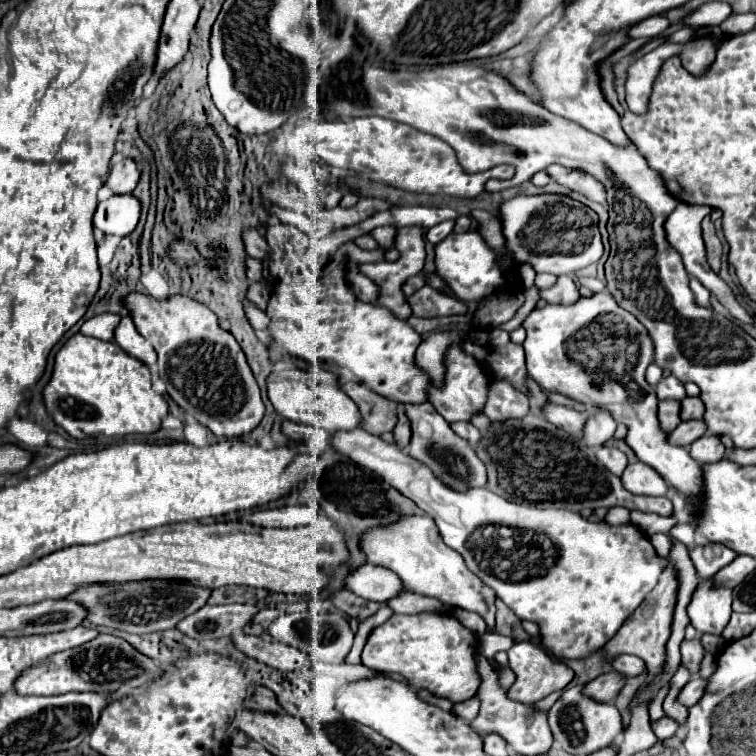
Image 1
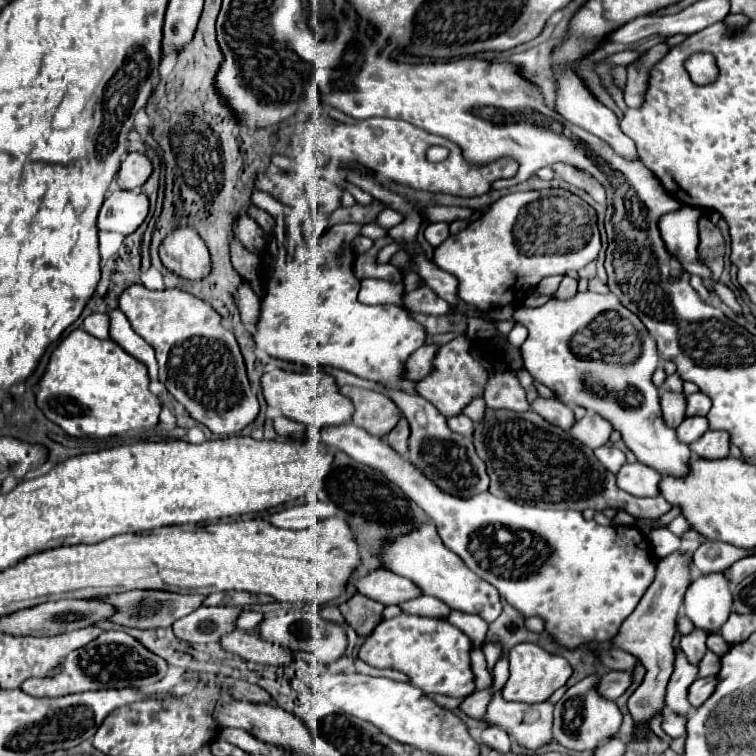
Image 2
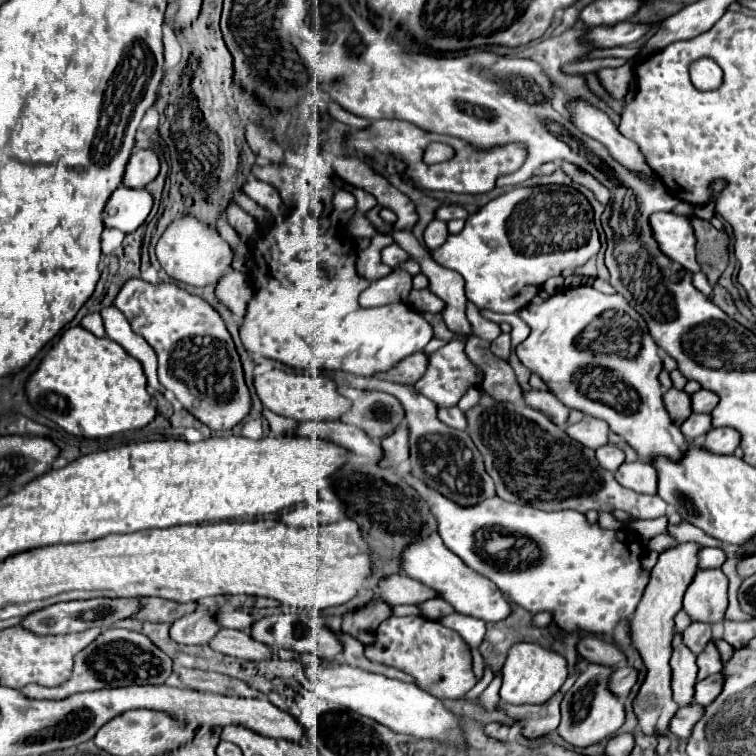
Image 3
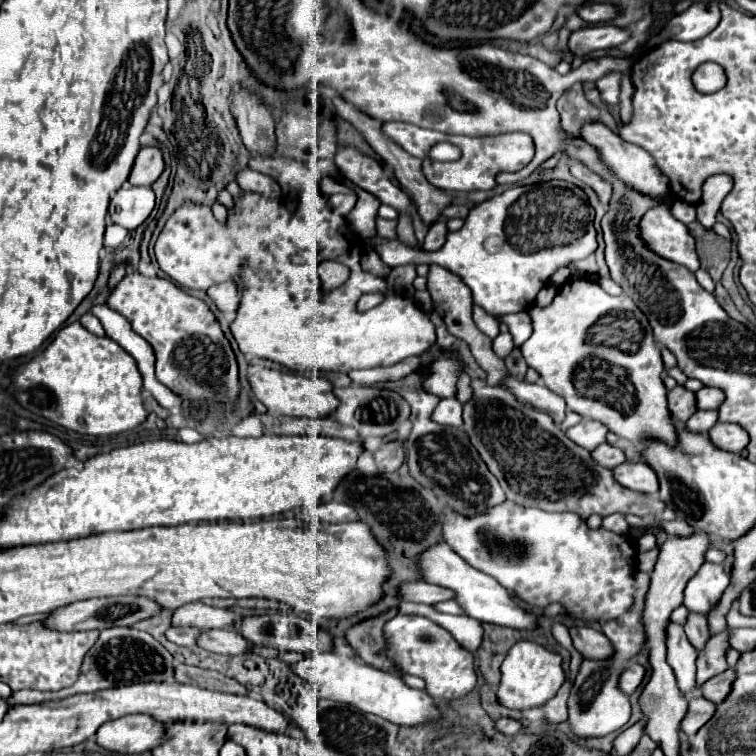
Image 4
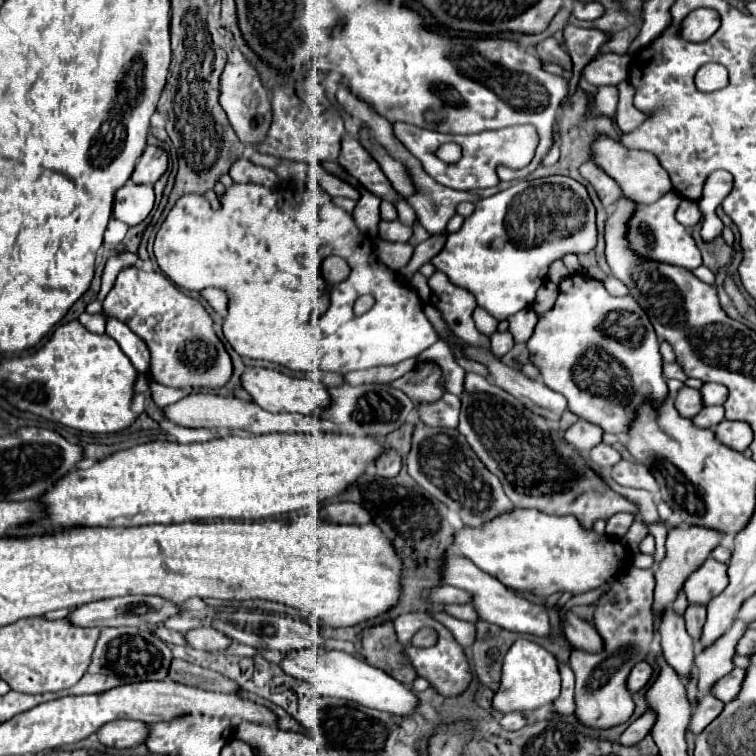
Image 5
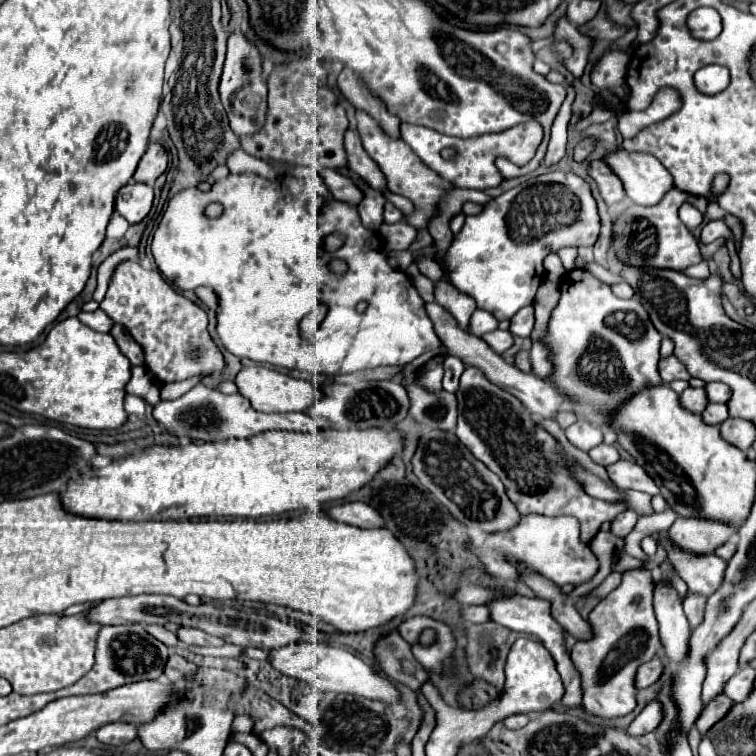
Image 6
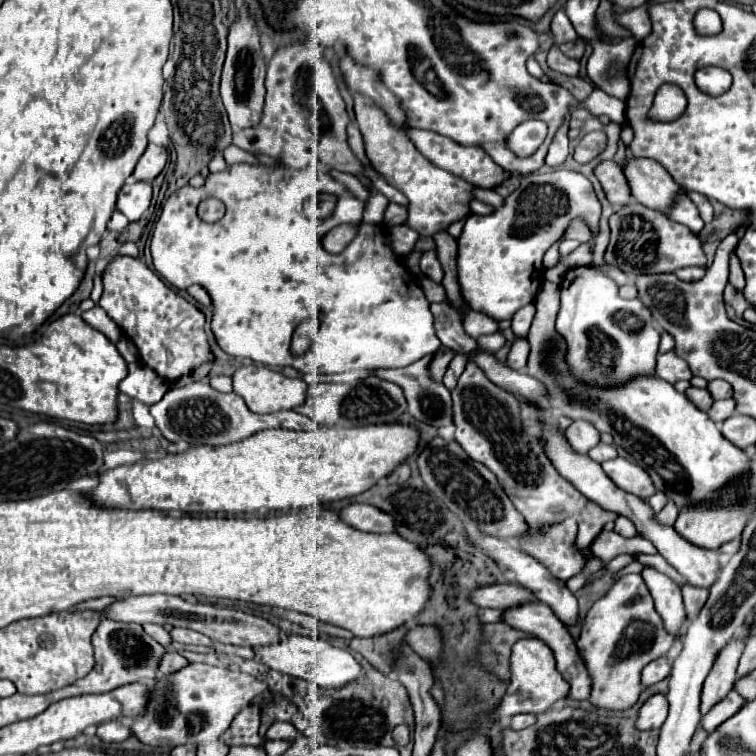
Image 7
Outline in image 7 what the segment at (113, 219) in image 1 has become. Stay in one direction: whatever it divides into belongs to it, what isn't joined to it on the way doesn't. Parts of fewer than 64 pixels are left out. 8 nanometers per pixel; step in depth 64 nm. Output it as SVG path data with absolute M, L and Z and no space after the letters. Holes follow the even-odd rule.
M130 180L122 186L120 194L118 194L118 204L116 208L130 220L136 222L140 220L140 216L150 208L150 200L152 200L152 186L148 182L136 182Z

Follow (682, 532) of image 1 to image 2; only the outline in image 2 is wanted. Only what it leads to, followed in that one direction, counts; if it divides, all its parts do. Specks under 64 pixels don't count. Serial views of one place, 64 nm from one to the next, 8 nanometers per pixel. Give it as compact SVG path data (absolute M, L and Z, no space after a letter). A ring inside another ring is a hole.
M678 516L678 518L674 518L674 520L668 524L668 530L670 530L672 534L676 534L678 538L682 538L682 536L688 532L688 528L690 528L690 524L688 524L688 520L686 520L684 516Z

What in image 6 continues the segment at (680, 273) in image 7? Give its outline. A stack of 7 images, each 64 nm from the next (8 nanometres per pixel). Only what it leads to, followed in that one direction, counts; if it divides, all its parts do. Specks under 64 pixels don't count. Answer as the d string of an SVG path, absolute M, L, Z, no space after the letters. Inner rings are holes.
M703 260L701 263L697 265L693 265L687 268L686 274L688 274L688 276L692 276L692 278L701 280L706 279L711 275L708 264L705 260Z

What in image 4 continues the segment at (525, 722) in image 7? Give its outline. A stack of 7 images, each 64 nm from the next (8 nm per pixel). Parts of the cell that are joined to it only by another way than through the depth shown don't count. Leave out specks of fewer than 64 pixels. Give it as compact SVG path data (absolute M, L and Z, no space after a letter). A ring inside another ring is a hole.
M500 718L500 720L496 720L496 730L500 730L502 734L514 734L518 728L520 728L520 724L516 722L516 720L510 720L510 718Z

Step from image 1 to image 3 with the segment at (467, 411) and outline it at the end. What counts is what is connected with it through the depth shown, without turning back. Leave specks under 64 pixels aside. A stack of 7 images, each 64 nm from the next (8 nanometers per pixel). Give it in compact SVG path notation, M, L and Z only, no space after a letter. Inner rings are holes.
M454 340L454 342L444 344L430 356L430 366L428 366L426 374L414 384L414 388L422 396L430 398L438 408L452 408L452 406L458 406L458 400L466 394L468 388L478 386L480 382L482 382L482 374L480 374L478 366L472 364L470 358L466 358L464 342Z

